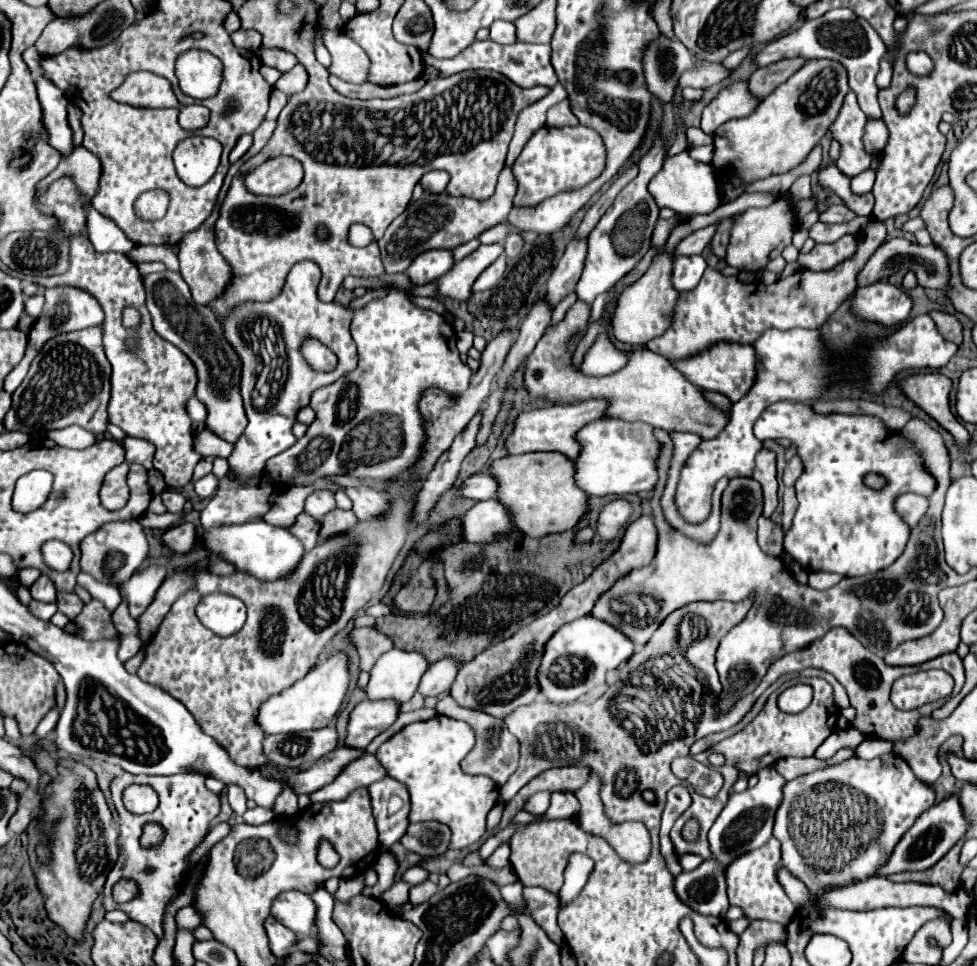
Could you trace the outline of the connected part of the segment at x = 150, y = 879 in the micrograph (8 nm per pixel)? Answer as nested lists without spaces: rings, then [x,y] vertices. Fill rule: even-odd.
[[[190,770],[186,774],[176,774],[176,776],[144,776],[144,774],[134,776],[134,774],[122,772],[110,784],[112,800],[118,810],[118,816],[120,816],[120,836],[118,836],[120,856],[104,884],[102,906],[104,906],[104,910],[118,908],[118,910],[126,912],[130,916],[130,920],[136,920],[136,922],[148,926],[156,934],[158,940],[162,940],[162,936],[164,936],[162,926],[164,926],[166,908],[178,896],[176,886],[186,876],[186,872],[192,868],[192,862],[188,860],[188,856],[192,854],[194,848],[198,848],[202,844],[204,836],[208,834],[210,822],[220,814],[220,796],[210,792],[204,782],[206,782],[206,774]],[[130,784],[150,784],[158,792],[160,804],[152,814],[136,816],[124,808],[120,794]],[[146,824],[162,824],[164,838],[160,844],[150,846],[150,848],[144,848],[140,844],[140,836],[142,836]],[[120,878],[132,878],[138,882],[138,888],[140,888],[140,894],[134,900],[130,900],[128,904],[114,904],[114,900],[112,900],[112,886]]]

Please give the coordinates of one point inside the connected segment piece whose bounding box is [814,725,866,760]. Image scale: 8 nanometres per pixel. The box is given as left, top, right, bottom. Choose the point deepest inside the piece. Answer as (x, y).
(850, 737)

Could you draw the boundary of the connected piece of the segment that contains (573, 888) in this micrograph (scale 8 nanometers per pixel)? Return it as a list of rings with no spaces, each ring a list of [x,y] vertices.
[[[572,854],[564,872],[564,886],[560,890],[560,909],[568,905],[582,890],[592,870],[592,860],[582,854]]]

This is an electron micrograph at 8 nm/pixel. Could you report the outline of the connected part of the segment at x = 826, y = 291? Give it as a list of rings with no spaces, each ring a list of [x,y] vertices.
[[[868,224],[866,230],[860,234],[858,238],[858,248],[856,252],[846,258],[842,264],[838,264],[832,270],[822,270],[822,272],[814,272],[808,268],[800,268],[796,270],[792,276],[788,278],[780,278],[774,284],[766,286],[762,282],[740,282],[734,276],[722,276],[718,270],[708,268],[698,284],[698,288],[694,288],[694,292],[688,292],[686,296],[680,294],[678,306],[676,306],[676,318],[674,324],[658,338],[650,340],[650,344],[646,344],[646,348],[670,358],[670,360],[686,360],[696,356],[698,352],[704,352],[706,348],[722,342],[738,342],[738,344],[754,344],[764,330],[776,328],[776,330],[792,330],[792,328],[820,328],[832,312],[838,310],[838,306],[848,300],[852,296],[852,292],[858,288],[858,272],[864,268],[864,264],[870,260],[870,256],[874,254],[874,250],[884,244],[886,240],[886,230],[878,224]]]

